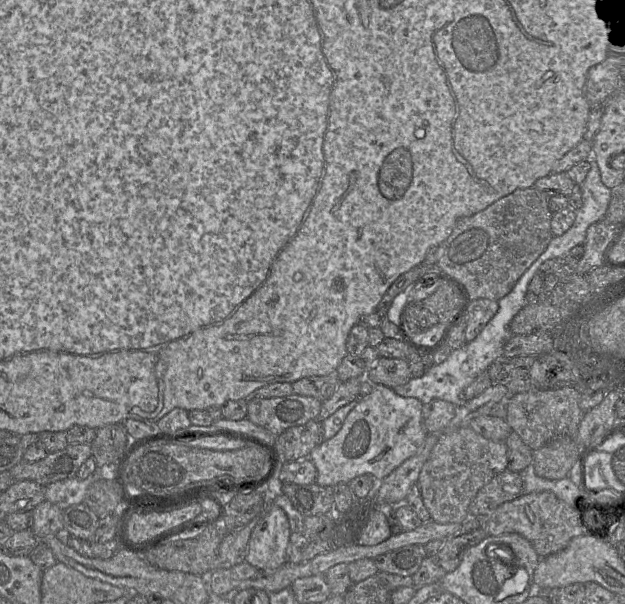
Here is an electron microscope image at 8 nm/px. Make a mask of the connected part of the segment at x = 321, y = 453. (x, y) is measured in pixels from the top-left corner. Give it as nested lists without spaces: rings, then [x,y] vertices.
[[[374,385],[371,393],[360,398],[350,411],[337,434],[328,440],[323,440],[310,452],[309,459],[317,470],[315,483],[334,487],[339,483],[350,483],[355,477],[364,474],[370,474],[377,480],[387,477],[406,459],[415,455],[424,444],[428,431],[423,424],[422,407],[423,403],[417,398],[400,396],[393,388]]]

